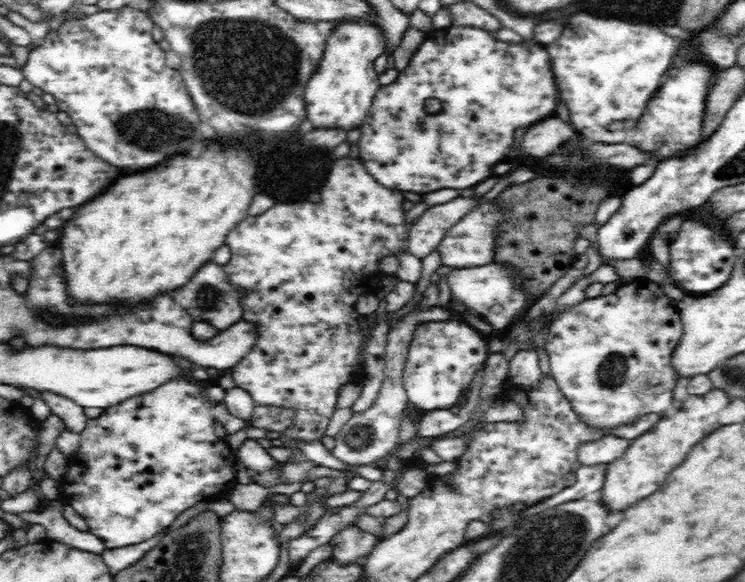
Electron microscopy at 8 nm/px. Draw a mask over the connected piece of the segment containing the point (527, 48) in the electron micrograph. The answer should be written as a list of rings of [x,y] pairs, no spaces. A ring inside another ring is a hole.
[[[450,26],[448,38],[444,30],[438,34],[438,40],[426,38],[426,42],[418,46],[408,66],[399,71],[392,84],[378,89],[364,122],[359,126],[359,159],[368,174],[388,190],[410,191],[423,196],[432,191],[478,185],[492,176],[497,163],[508,158],[504,148],[512,144],[516,130],[555,114],[556,81],[552,76],[549,54],[543,45],[502,42],[487,30],[473,26]],[[428,98],[438,98],[441,110],[426,112],[424,102]]]

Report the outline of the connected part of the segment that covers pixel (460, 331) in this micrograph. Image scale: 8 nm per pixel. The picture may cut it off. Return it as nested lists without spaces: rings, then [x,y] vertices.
[[[457,317],[445,321],[420,323],[409,344],[408,355],[402,375],[404,389],[409,402],[424,411],[455,407],[463,398],[465,390],[475,382],[478,372],[482,372],[487,366],[487,360],[491,357],[488,352],[487,338]]]

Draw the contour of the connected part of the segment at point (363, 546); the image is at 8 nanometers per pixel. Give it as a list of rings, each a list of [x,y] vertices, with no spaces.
[[[352,525],[335,534],[328,543],[333,547],[332,558],[345,565],[366,558],[377,542],[375,535]]]

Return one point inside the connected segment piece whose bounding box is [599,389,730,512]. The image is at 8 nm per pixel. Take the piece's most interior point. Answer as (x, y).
(642, 469)

